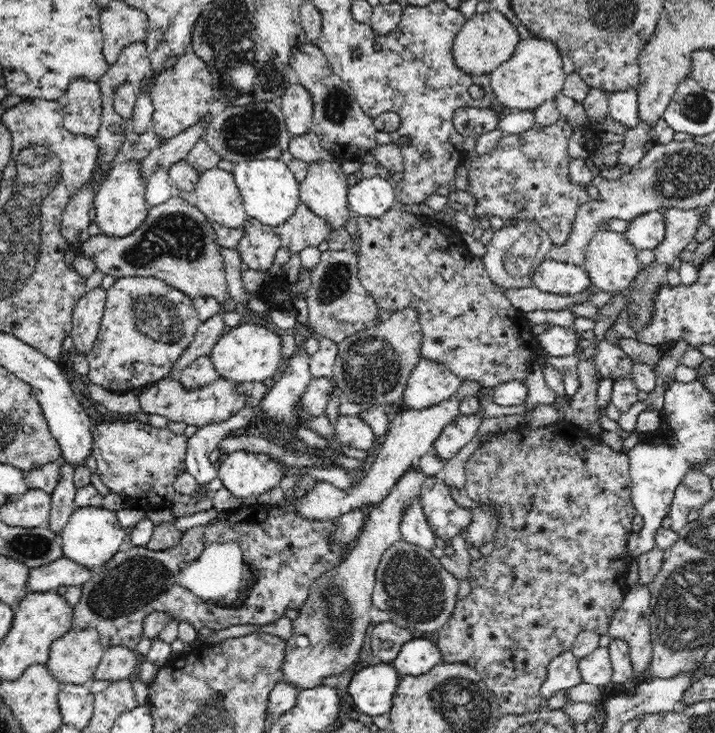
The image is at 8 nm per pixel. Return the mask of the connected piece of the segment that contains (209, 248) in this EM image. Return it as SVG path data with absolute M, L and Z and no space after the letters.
M174 195L149 209L147 220L134 233L126 236L100 234L91 236L77 249L94 259L105 275L154 277L162 279L192 299L214 297L221 305L231 296L226 283L226 265L222 245L210 221L198 207L182 196Z

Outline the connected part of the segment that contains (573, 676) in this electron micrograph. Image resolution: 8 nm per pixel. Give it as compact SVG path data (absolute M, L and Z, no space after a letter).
M572 651L562 652L560 656L553 658L552 662L548 664L548 676L540 690L542 697L550 699L558 691L566 691L582 683L578 664L579 659Z

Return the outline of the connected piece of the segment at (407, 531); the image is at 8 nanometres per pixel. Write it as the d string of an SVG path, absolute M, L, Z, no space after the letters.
M416 500L406 512L400 524L402 539L408 544L414 544L420 548L431 551L436 548L436 535L428 524L419 500Z

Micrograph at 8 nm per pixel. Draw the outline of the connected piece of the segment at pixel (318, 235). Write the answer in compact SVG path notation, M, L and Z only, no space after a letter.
M302 202L298 205L290 220L284 225L269 228L258 220L249 218L244 224L244 228L246 237L238 244L238 252L240 252L243 266L266 272L268 272L280 246L288 246L292 254L298 254L306 246L318 247L320 243L328 241L329 234L333 231L328 220L323 220L322 216L314 213L312 208Z

